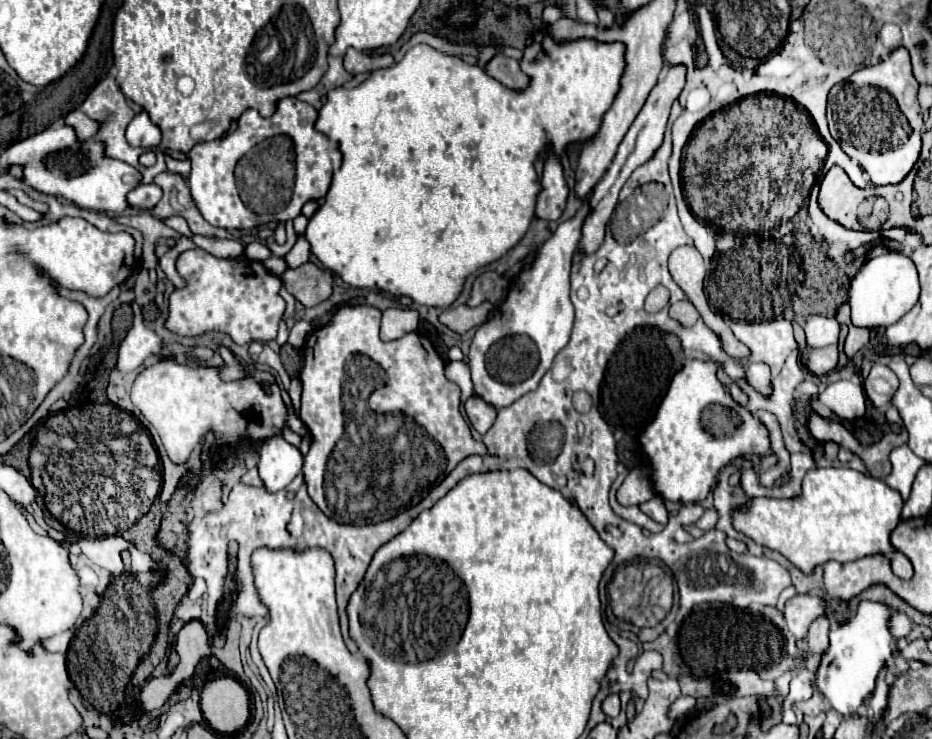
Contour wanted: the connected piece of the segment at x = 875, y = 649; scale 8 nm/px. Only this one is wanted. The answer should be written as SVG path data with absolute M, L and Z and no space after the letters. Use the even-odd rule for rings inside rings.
M860 601L856 611L842 623L832 623L828 629L830 647L822 655L816 671L816 685L824 699L842 715L852 715L872 695L878 673L890 665L896 639L888 627L892 609L878 601Z

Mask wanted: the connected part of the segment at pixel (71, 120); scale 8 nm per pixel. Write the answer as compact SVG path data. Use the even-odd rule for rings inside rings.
M74 109L68 113L68 117L66 117L66 123L68 125L72 125L74 129L76 129L76 133L78 133L78 139L90 139L90 137L94 137L96 135L96 131L98 131L98 125L94 123L94 121L90 121L80 109Z

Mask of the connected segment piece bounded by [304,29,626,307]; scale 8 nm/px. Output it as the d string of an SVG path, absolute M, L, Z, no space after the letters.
M538 29L524 47L522 55L522 71L530 77L530 83L522 91L514 91L488 77L484 69L470 65L458 57L436 51L430 45L412 47L404 59L388 69L372 71L366 81L360 85L346 89L336 87L328 93L326 103L318 111L316 129L338 143L338 151L342 155L342 163L334 169L330 189L324 197L324 203L310 217L304 237L312 247L312 255L330 271L338 273L348 285L364 287L364 289L382 289L392 295L410 297L418 305L428 307L448 307L460 293L466 277L476 269L500 259L510 247L514 247L522 235L526 233L532 213L534 199L538 195L538 177L534 169L534 161L552 147L554 155L562 155L570 143L578 143L582 139L590 139L594 131L598 131L598 119L610 109L610 99L614 99L614 91L618 91L618 79L622 79L622 67L626 67L626 55L622 55L626 47L622 43L602 43L596 39L574 39L566 43L558 43L548 29Z

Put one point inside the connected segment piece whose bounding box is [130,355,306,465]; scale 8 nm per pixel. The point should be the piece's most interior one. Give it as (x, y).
(183, 403)

